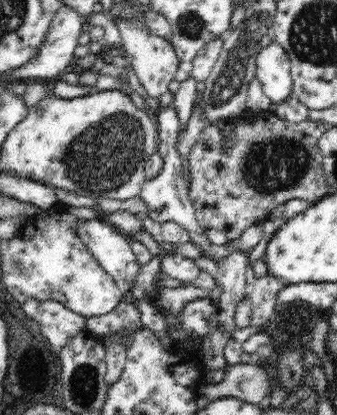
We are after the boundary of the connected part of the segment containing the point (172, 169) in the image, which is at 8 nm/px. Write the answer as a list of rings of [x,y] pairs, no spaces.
[[[163,108],[162,112],[158,114],[158,148],[157,152],[162,157],[162,168],[160,172],[152,178],[152,180],[144,181],[139,192],[142,200],[150,207],[150,217],[160,224],[164,221],[174,221],[178,223],[189,236],[189,241],[199,248],[201,256],[213,260],[215,263],[223,263],[228,256],[236,252],[238,248],[238,238],[228,239],[223,244],[215,244],[208,239],[205,228],[200,226],[198,219],[196,219],[196,208],[194,203],[190,200],[186,181],[184,181],[184,164],[183,160],[178,156],[175,149],[175,140],[178,136],[178,129],[180,124],[176,112],[173,108]]]

